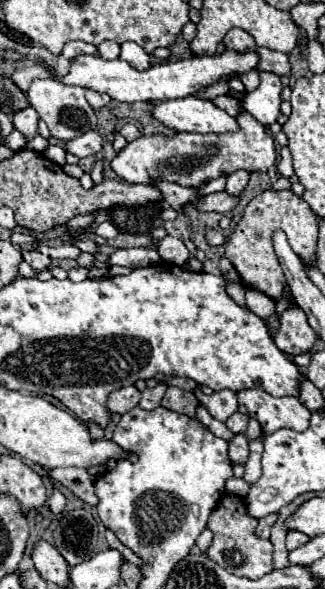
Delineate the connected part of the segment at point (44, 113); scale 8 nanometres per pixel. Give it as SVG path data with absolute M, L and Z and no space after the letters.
M38 79L30 85L28 93L26 93L30 105L38 111L40 119L46 121L50 133L54 139L62 139L62 141L72 141L80 135L84 135L86 131L96 127L96 115L94 109L88 105L86 97L84 97L84 89L82 87L70 87L70 85L62 85L54 79Z

